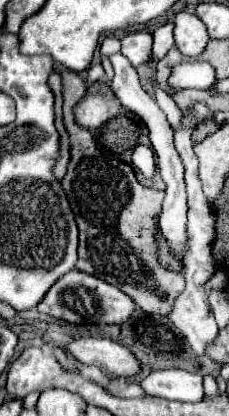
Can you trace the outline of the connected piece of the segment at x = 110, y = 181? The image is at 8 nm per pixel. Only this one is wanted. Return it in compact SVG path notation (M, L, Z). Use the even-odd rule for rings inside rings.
M70 70L60 74L64 126L70 134L70 164L60 184L80 228L76 268L120 288L146 314L168 314L178 288L170 288L170 270L164 270L158 264L158 244L154 238L165 192L142 186L136 180L132 166L114 154L104 154L96 146L90 130L76 124L72 110L86 94L84 80Z

